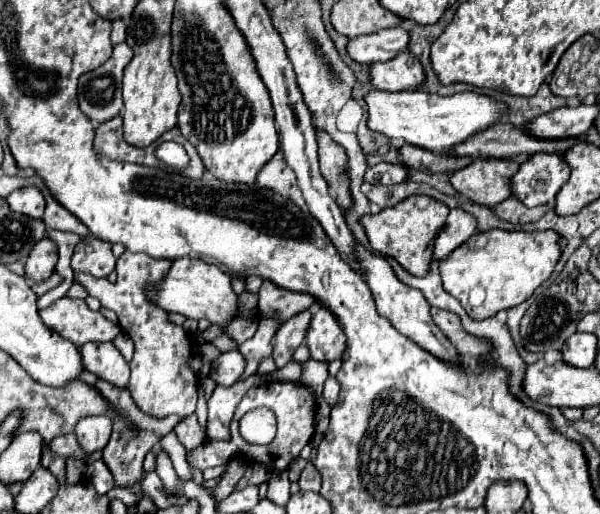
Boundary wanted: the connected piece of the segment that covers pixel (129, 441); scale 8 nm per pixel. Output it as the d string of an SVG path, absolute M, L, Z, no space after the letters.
M97 381L93 387L113 405L113 409L117 413L117 417L113 419L111 439L109 439L107 447L103 449L103 461L109 467L117 487L133 487L135 483L139 483L139 479L143 479L145 453L151 451L161 437L171 433L175 429L175 425L183 421L183 417L179 417L179 415L169 415L163 419L149 417L149 415L143 415L143 411L139 411L139 407L135 407L135 401L131 399L129 391L119 391L119 387L111 387L109 383L103 383L103 381Z

